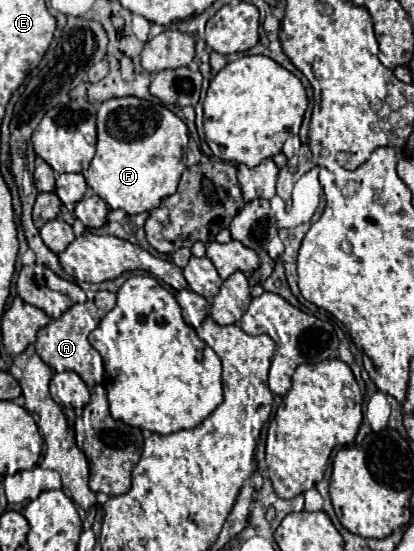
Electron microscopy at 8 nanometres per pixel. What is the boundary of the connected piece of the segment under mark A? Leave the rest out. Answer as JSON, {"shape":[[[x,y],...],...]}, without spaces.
{"shape":[[[100,290],[100,292],[96,292],[94,300],[86,302],[86,304],[74,304],[58,320],[50,320],[46,326],[42,326],[38,330],[38,338],[34,344],[38,356],[54,372],[64,372],[64,370],[76,372],[88,384],[88,388],[102,384],[104,381],[104,362],[102,362],[100,354],[88,344],[88,334],[98,326],[102,316],[114,308],[114,304],[116,304],[116,296],[112,292]]]}

